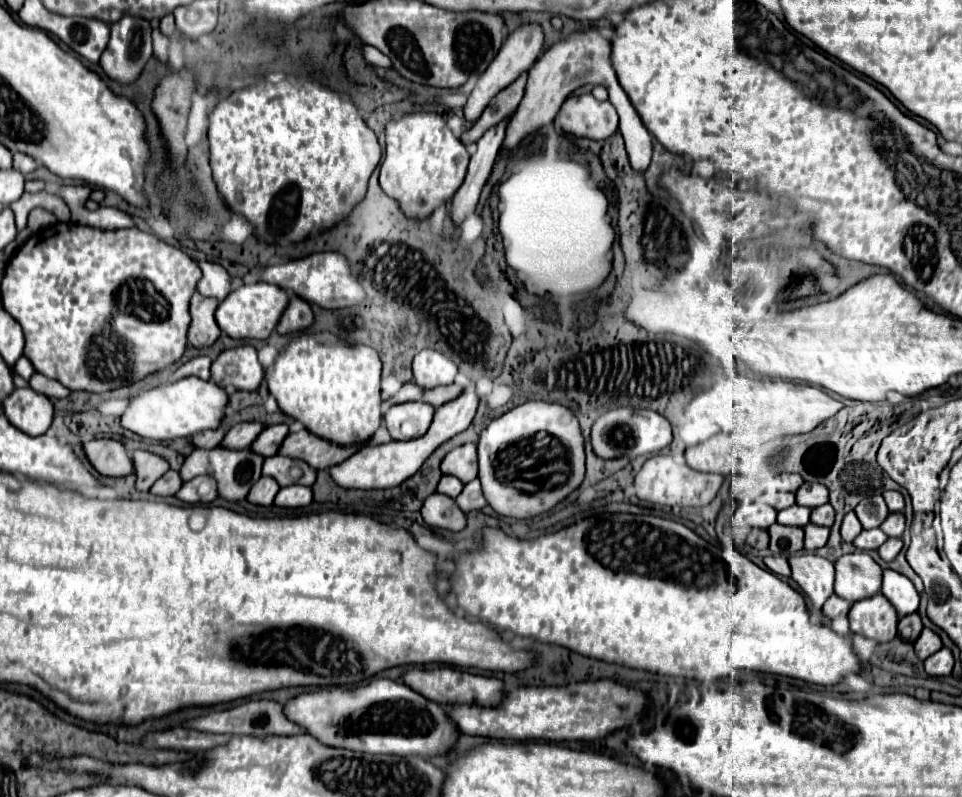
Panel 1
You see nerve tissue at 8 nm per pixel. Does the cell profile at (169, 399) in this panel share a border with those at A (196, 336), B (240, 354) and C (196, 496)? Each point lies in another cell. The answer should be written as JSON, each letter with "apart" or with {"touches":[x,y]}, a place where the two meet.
{"A":"apart","B":{"touches":[217,384]},"C":"apart"}

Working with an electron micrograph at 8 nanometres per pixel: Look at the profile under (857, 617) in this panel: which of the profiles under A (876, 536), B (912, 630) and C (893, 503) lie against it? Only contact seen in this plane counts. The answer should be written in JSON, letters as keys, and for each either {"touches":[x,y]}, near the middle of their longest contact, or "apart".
{"A":"apart","B":{"touches":[896,626]},"C":"apart"}

